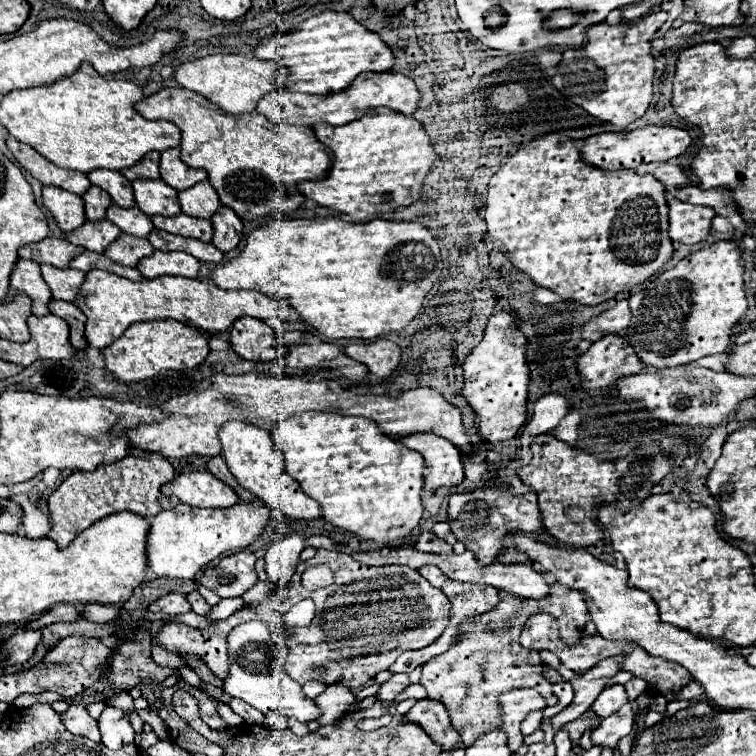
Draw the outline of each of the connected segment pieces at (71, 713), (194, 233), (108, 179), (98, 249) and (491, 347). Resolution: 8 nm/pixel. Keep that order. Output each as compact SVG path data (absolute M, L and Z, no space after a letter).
M71 705L63 715L63 725L75 733L75 735L85 735L89 737L91 741L99 743L101 737L99 737L99 729L97 729L97 721L85 711L85 707L81 705Z
M179 213L177 217L155 215L155 217L151 217L151 221L157 229L167 231L167 233L175 233L175 235L181 235L181 237L193 237L193 239L199 239L199 241L205 241L205 243L209 243L211 237L213 237L211 221L189 217L185 213Z
M95 169L87 177L93 185L99 185L101 189L105 189L111 195L115 205L119 205L119 207L135 207L137 205L135 197L133 197L131 183L119 171Z
M85 221L79 229L71 231L67 241L69 243L75 243L75 245L81 245L89 251L95 251L95 253L103 253L117 237L119 237L121 229L117 225L113 225L111 221Z
M499 311L489 317L483 341L467 355L463 363L463 397L477 415L477 429L483 441L495 443L515 437L527 419L529 365L525 361L527 339L513 321L511 311Z

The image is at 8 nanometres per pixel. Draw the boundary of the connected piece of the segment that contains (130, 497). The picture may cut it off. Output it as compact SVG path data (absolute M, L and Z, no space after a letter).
M145 453L145 455L127 455L121 461L109 463L109 465L101 465L99 469L87 473L87 471L75 471L71 473L49 497L49 515L51 515L51 531L49 531L49 539L53 539L57 543L59 549L67 547L83 529L87 529L89 525L93 525L95 521L113 515L113 513L121 513L121 511L129 511L141 517L153 517L159 511L163 511L163 505L159 501L161 497L161 487L165 483L169 483L175 477L173 465L159 453Z

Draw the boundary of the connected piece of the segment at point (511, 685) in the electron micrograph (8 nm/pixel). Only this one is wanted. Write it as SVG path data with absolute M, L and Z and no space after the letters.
M503 599L495 605L495 609L481 613L475 619L463 621L459 627L461 631L457 633L457 641L445 653L423 665L421 685L427 689L427 697L447 705L451 723L461 735L465 747L473 745L481 735L497 729L503 723L499 697L507 691L523 687L545 687L547 693L543 695L549 695L549 699L545 699L547 705L557 703L551 683L541 677L529 657L529 651L519 643L521 629L529 617L529 601Z

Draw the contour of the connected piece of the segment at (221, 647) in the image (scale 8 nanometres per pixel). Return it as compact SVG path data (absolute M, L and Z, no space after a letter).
M237 613L213 623L207 629L193 629L181 623L163 625L157 641L171 653L193 653L221 679L227 675L227 635L237 625Z

